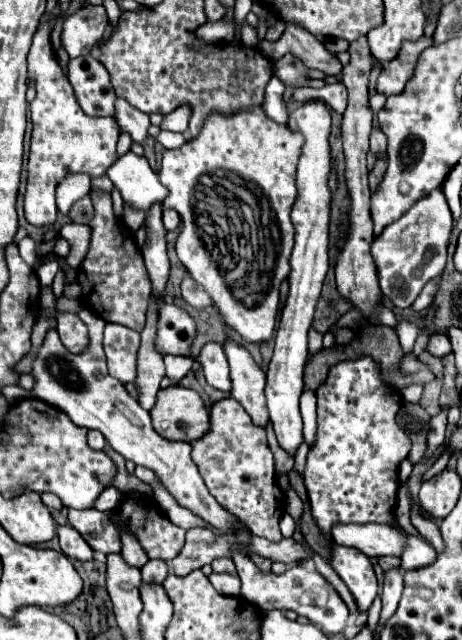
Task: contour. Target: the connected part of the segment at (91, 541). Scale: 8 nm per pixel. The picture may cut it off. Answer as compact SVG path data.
M69 510L69 524L87 540L87 544L103 554L121 552L121 536L107 512Z

